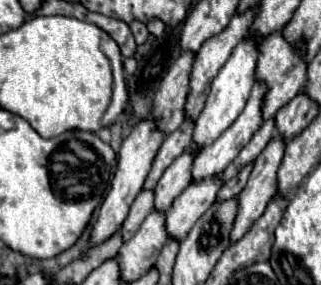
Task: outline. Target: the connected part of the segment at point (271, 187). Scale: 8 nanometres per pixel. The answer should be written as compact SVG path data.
M277 135L255 159L255 167L249 175L249 181L239 195L239 213L231 231L231 241L237 241L245 235L251 223L263 215L267 203L277 193L277 169L283 161L283 153L285 139Z

